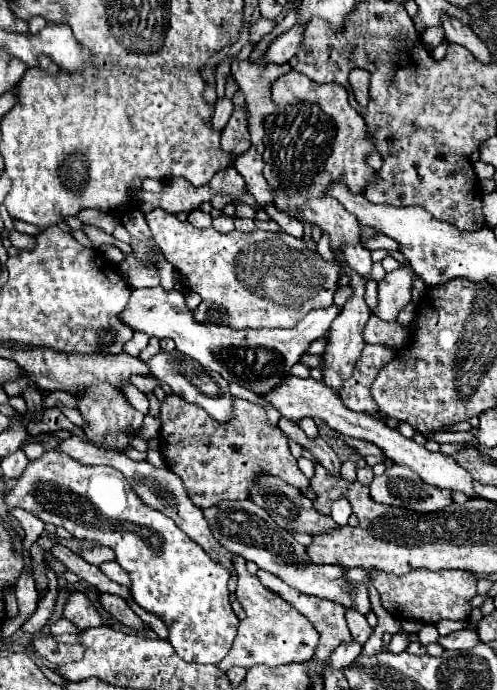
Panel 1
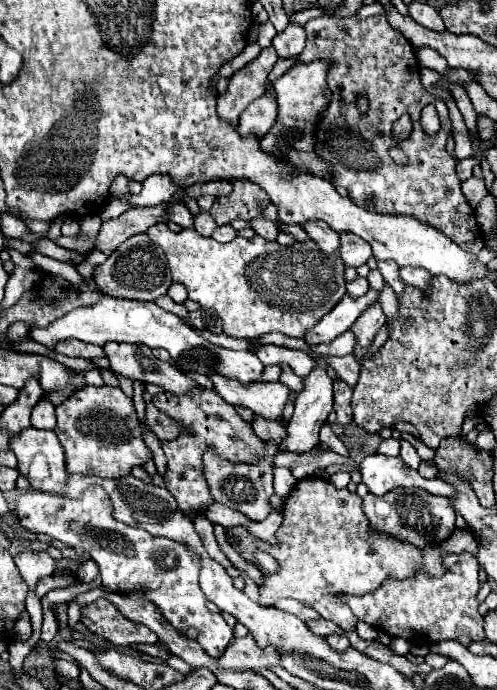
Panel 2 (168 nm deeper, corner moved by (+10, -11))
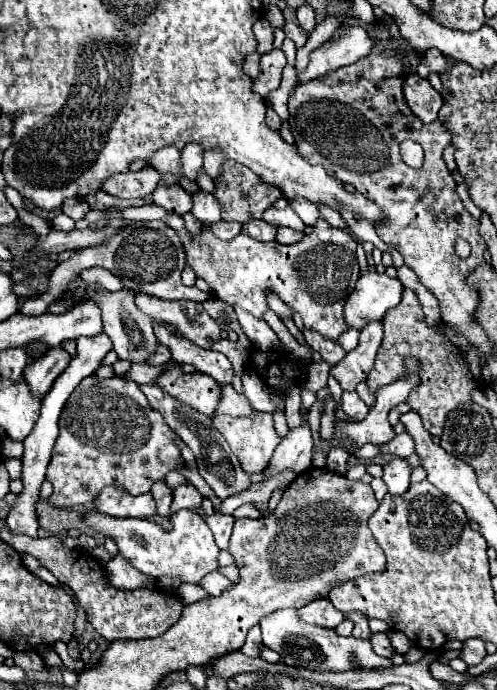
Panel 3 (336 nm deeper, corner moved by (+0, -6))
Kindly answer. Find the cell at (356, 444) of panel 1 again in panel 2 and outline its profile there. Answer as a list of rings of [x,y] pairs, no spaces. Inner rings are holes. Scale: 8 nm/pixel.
[[[367,454],[361,464],[359,472],[363,482],[367,484],[369,492],[383,496],[385,492],[401,486],[401,488],[419,487],[427,492],[451,498],[455,495],[454,488],[439,478],[425,479],[417,474],[417,470],[407,468],[401,458],[391,458],[383,454]]]

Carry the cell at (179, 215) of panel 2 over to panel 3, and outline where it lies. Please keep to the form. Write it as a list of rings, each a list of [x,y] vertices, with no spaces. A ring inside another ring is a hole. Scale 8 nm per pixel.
[[[159,181],[151,199],[155,205],[159,205],[175,215],[185,215],[191,211],[191,195],[185,189],[181,189],[179,185],[167,185],[165,181]]]

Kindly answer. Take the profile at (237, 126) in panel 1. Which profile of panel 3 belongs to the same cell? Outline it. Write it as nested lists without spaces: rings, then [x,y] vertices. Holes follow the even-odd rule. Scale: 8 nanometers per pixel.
[[[273,49],[265,55],[261,55],[261,63],[259,63],[261,73],[253,81],[253,91],[257,91],[261,97],[267,97],[267,93],[277,89],[281,83],[281,73],[283,73],[285,63],[287,63],[285,53],[279,49]]]

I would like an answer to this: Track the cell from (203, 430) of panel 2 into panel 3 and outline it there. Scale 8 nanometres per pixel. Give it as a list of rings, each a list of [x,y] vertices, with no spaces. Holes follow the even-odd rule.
[[[177,363],[157,377],[157,385],[205,415],[213,415],[219,403],[219,383],[215,379],[203,373],[183,373]]]

